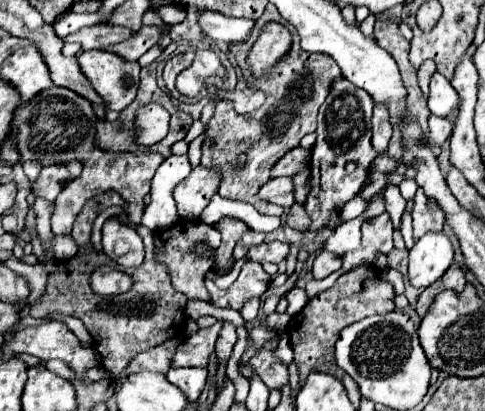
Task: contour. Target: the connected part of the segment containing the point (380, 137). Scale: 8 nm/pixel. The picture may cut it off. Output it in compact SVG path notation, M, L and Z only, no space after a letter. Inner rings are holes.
M375 108L375 112L373 112L373 138L371 138L371 144L373 144L377 154L387 152L391 134L393 134L393 128L389 126L389 114L385 114L385 110L377 110Z

